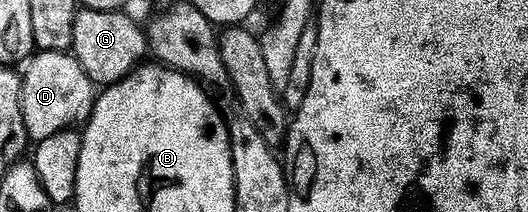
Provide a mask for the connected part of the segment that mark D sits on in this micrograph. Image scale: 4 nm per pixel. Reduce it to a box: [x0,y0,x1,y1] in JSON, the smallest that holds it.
[21,51,94,141]

